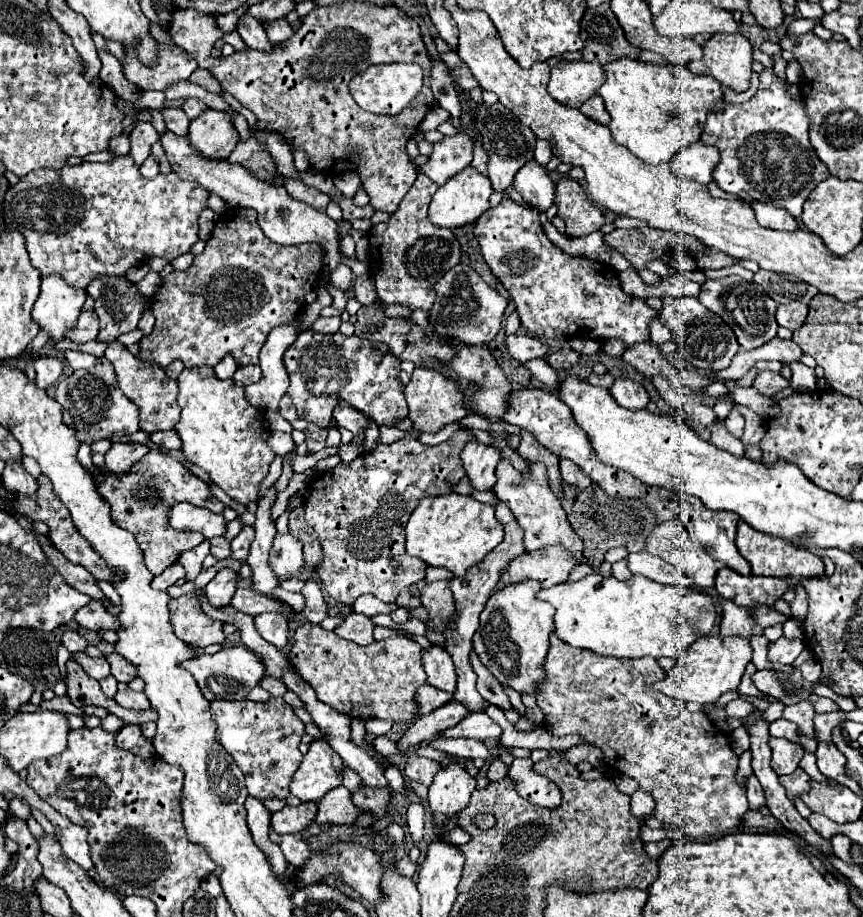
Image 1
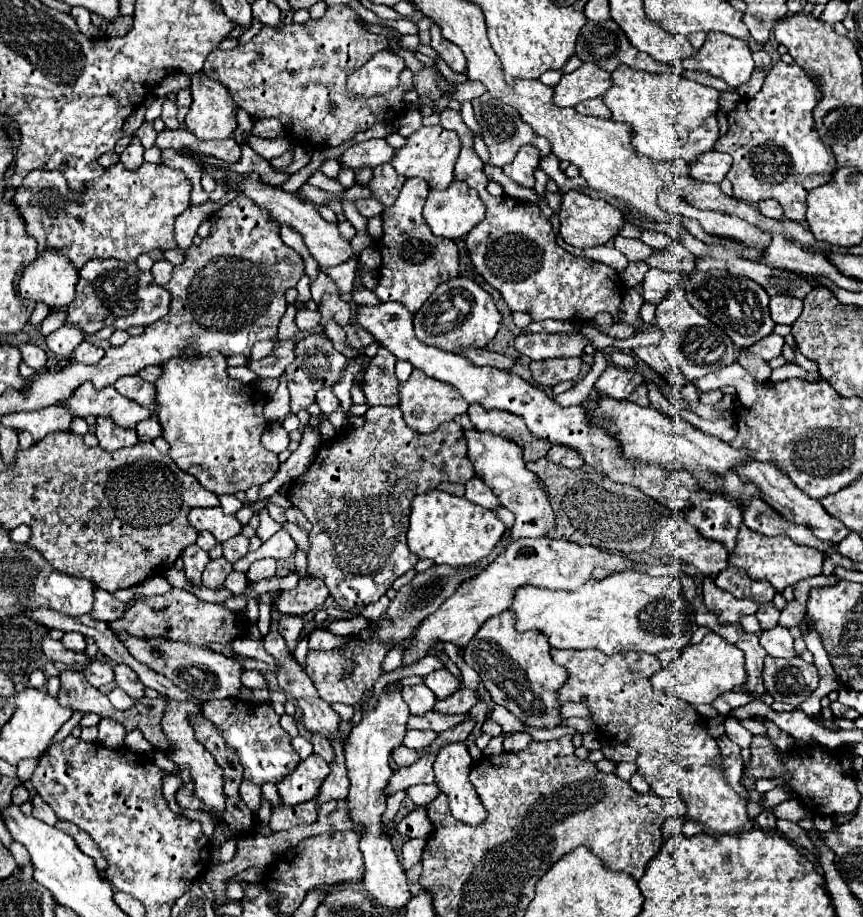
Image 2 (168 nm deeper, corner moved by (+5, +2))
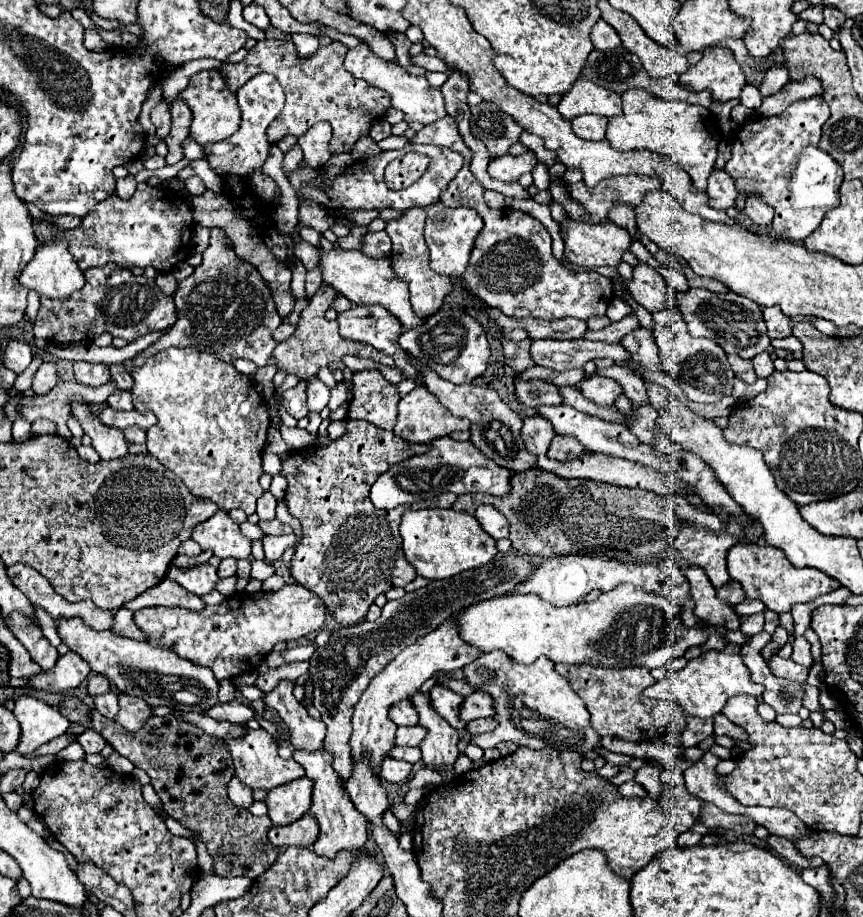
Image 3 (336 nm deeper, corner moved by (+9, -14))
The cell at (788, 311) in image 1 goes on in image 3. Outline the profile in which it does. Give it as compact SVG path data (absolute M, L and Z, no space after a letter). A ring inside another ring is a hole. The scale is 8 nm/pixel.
M776 306L762 308L762 314L764 314L764 322L768 326L770 338L788 338L792 334L790 318L784 316L784 312L780 312L780 308L776 308Z

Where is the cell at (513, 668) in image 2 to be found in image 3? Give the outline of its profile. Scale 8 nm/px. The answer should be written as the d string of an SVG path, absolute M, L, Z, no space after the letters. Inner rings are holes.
M492 650L492 652L480 654L472 664L464 666L464 674L466 674L466 682L472 684L474 690L488 692L488 696L492 696L492 702L494 702L494 718L498 722L498 728L488 734L480 734L472 738L472 742L478 744L480 748L486 750L486 748L494 748L498 742L514 742L516 746L526 746L532 750L554 746L554 748L572 748L580 754L586 754L594 750L596 746L600 746L600 736L592 732L590 728L590 722L588 722L590 714L582 698L570 688L568 680L554 670L552 660L538 658L534 664L526 666L526 664L516 664L510 656L506 656L506 652Z

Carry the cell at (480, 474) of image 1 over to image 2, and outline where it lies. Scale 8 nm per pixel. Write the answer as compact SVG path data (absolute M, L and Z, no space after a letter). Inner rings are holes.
M472 478L468 484L466 484L466 498L486 510L496 510L500 508L500 500L496 498L496 494L482 482L482 480L476 480Z

